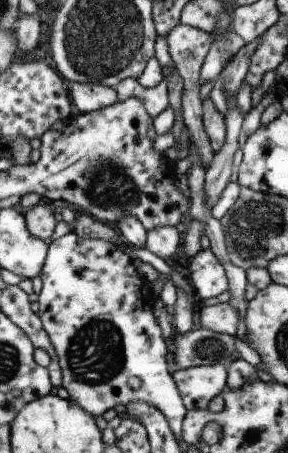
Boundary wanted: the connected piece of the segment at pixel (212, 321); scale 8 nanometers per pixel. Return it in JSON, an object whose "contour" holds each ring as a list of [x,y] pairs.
{"contour":[[[227,301],[202,308],[197,313],[198,326],[213,332],[235,335],[239,326],[239,312]]]}

